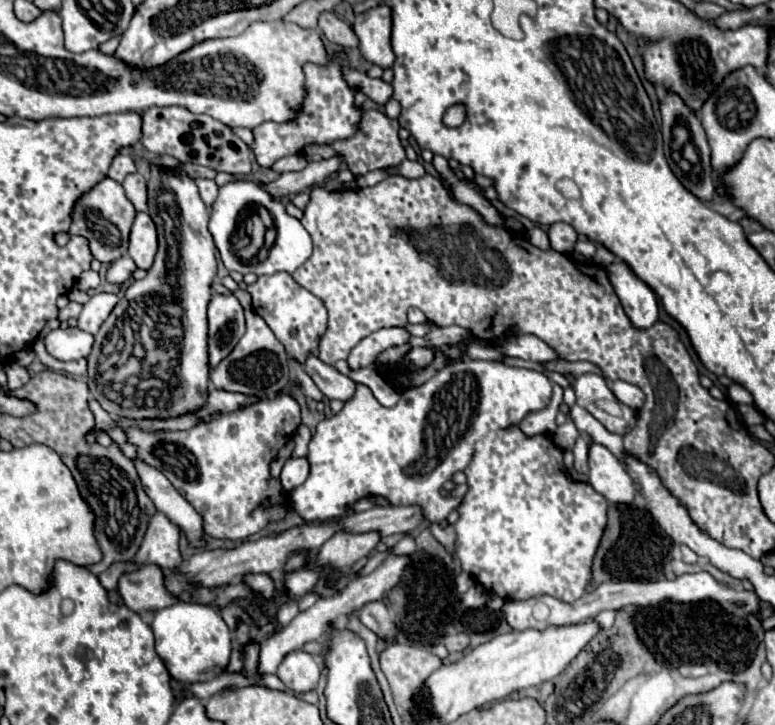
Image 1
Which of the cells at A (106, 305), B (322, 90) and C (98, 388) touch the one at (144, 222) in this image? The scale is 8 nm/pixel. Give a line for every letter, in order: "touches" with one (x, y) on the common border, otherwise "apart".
A: apart
B: apart
C: touches (157, 238)

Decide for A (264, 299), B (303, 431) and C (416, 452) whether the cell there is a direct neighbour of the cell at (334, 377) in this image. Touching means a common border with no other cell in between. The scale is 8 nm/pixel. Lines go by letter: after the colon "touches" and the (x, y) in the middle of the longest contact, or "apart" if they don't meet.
A: touches (308, 357)
B: apart
C: touches (353, 394)

